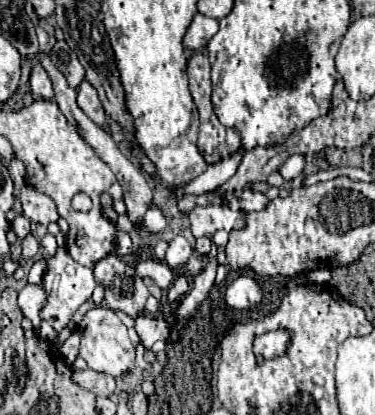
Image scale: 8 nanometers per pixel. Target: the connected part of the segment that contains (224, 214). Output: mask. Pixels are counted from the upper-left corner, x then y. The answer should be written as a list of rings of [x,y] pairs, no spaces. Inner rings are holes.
[[[195,206],[195,210],[191,210],[187,218],[195,238],[213,236],[219,228],[231,232],[245,224],[243,212],[233,212],[227,206]]]

